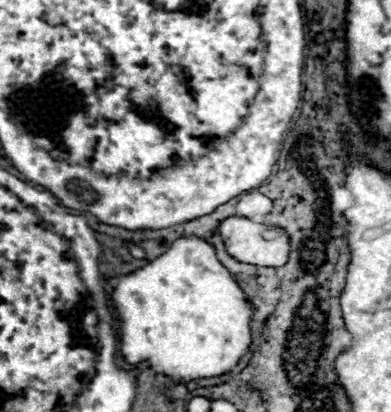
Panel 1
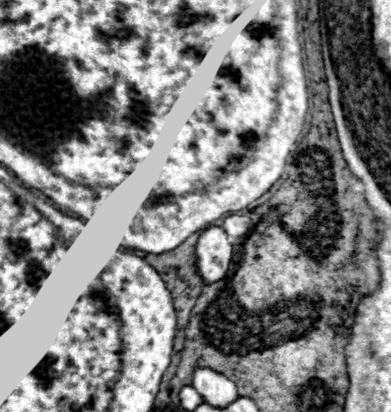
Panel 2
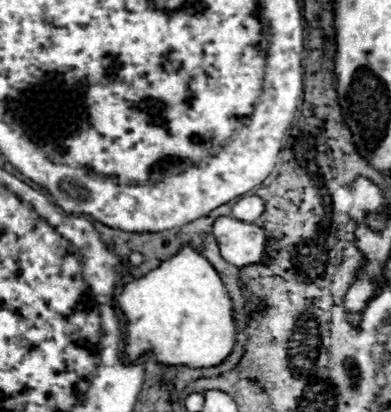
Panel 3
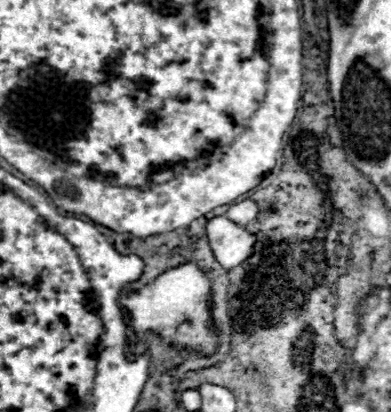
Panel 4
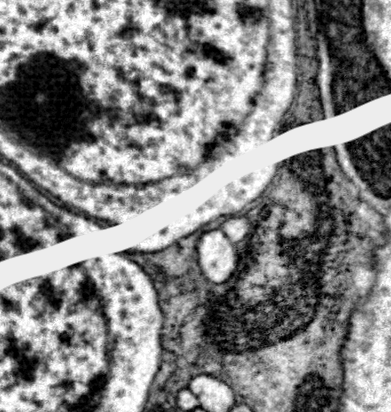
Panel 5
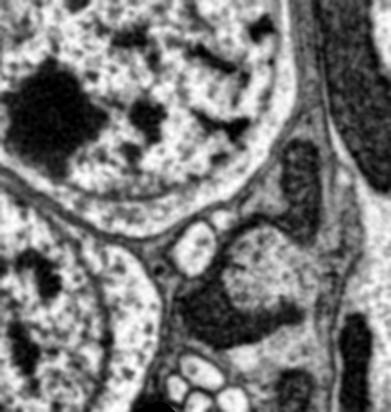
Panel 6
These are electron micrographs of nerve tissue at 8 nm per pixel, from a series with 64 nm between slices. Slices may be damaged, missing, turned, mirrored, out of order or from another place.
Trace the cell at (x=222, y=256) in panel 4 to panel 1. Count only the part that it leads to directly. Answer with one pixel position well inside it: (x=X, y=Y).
(x=248, y=243)

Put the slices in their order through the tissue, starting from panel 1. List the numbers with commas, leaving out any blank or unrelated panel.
1, 3, 4, 5, 2, 6

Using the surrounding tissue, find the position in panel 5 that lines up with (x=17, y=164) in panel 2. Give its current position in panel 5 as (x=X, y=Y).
(x=25, y=164)

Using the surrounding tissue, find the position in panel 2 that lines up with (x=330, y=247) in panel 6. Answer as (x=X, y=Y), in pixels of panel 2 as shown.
(x=343, y=258)

